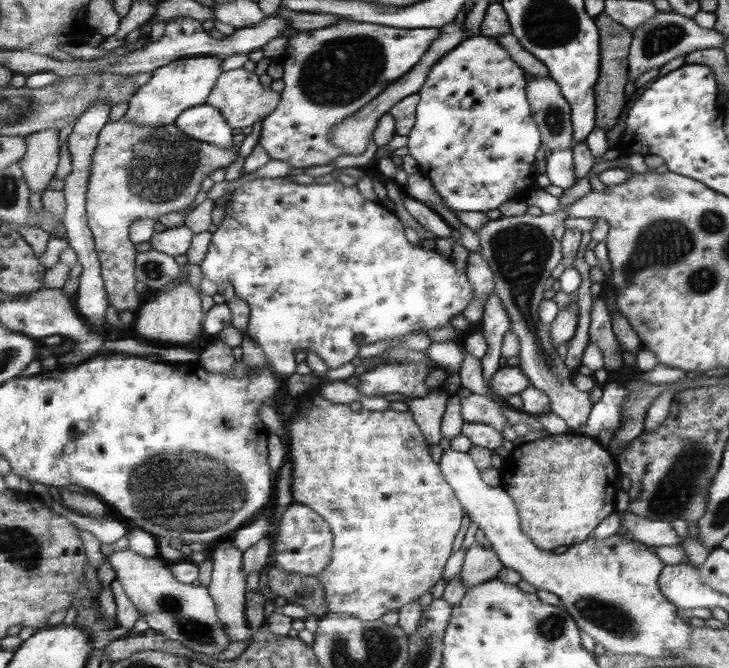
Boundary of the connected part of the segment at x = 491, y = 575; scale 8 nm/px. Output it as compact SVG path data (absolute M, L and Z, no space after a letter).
M474 542L466 552L463 568L459 574L468 590L497 579L498 572L501 572L502 568L504 566L496 557L494 550L485 550L478 542Z

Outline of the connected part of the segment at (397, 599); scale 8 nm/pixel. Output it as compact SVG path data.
M315 392L305 393L296 397L297 408L293 417L285 422L285 427L289 431L291 445L289 446L288 458L293 462L292 468L292 494L295 503L308 505L320 517L331 526L334 534L334 552L332 552L331 564L325 572L317 577L318 582L326 591L326 606L328 613L338 613L355 616L360 620L381 619L389 610L400 610L406 607L411 600L420 598L426 591L432 589L443 577L446 560L450 558L452 542L458 534L460 520L464 516L462 504L458 504L459 498L454 496L454 489L446 482L445 476L440 474L438 464L430 456L430 446L422 438L413 414L408 411L396 411L393 409L382 412L362 409L354 412L349 406L344 404L334 404L322 398Z

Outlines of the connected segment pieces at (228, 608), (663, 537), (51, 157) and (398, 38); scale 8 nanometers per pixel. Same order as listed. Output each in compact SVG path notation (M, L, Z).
M223 540L223 543L214 548L210 556L214 558L214 571L208 588L210 595L218 605L219 619L225 624L225 632L232 642L249 640L253 637L253 632L249 628L244 614L248 584L247 578L244 577L243 553L230 540Z
M625 514L623 527L627 529L629 535L632 535L634 540L648 547L662 546L682 546L678 534L675 532L671 523L664 520L648 520L636 515Z
M49 128L26 136L27 152L20 162L20 167L22 167L22 175L31 193L39 192L43 195L49 188L49 182L55 178L54 174L60 158L58 132L58 128Z
M342 20L338 24L296 32L288 37L288 48L280 57L284 74L284 90L279 107L271 112L261 128L258 144L265 148L272 160L289 163L292 168L306 169L332 164L343 155L342 149L331 144L331 130L336 123L358 114L372 100L377 99L396 80L410 73L427 55L431 44L440 37L438 28L391 28L380 24Z

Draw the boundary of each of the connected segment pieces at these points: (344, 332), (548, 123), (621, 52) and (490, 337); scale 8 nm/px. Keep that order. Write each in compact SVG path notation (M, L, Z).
M286 177L276 178L256 178L244 181L230 194L224 214L224 218L216 231L212 233L212 238L206 256L200 268L203 276L210 282L220 284L229 282L234 287L235 296L246 301L250 306L249 314L249 335L262 347L268 364L271 369L278 374L288 378L295 373L297 365L296 350L304 352L313 352L325 362L325 365L331 368L338 368L343 364L349 363L354 356L358 355L358 349L364 344L374 344L381 340L393 338L402 338L413 332L428 332L436 327L442 327L450 323L450 319L462 311L466 310L472 302L473 292L472 284L468 282L467 275L461 274L454 267L451 256L445 259L436 249L422 248L413 246L407 239L405 226L400 219L377 201L366 199L356 186L344 186L340 182L329 184L300 184L291 181Z
M532 77L526 84L526 99L530 105L533 121L540 128L542 142L552 151L572 146L571 107L561 94L560 86L550 77Z
M606 13L595 16L600 30L600 76L597 78L594 95L596 98L595 126L602 127L606 132L612 129L618 122L622 110L628 106L625 99L625 86L628 84L629 49L633 40L632 33L625 26L616 23Z
M493 292L484 305L484 314L482 320L482 333L485 343L488 344L485 355L481 358L483 365L483 376L489 391L496 396L495 392L489 388L489 382L492 375L500 368L501 346L503 336L511 330L510 316L507 315L507 308L503 300Z

